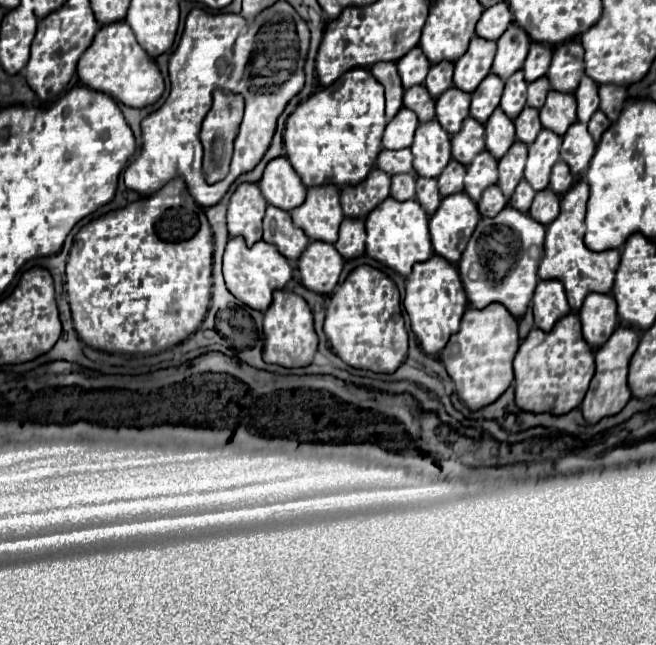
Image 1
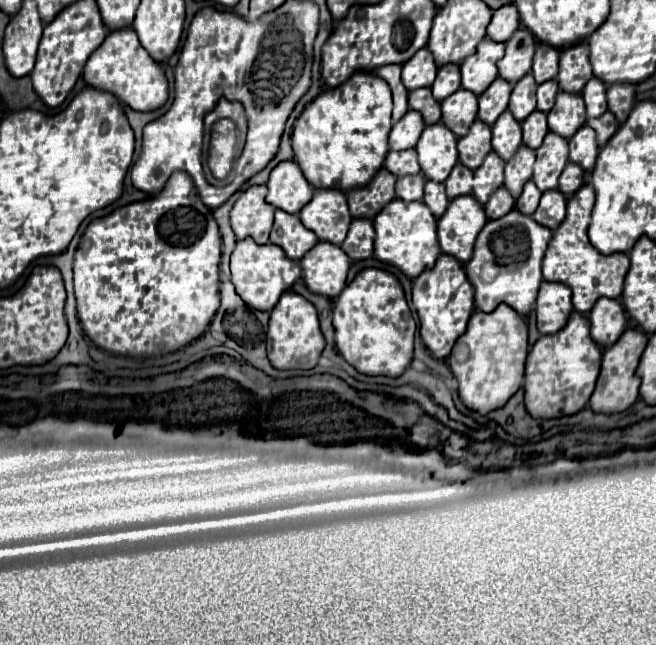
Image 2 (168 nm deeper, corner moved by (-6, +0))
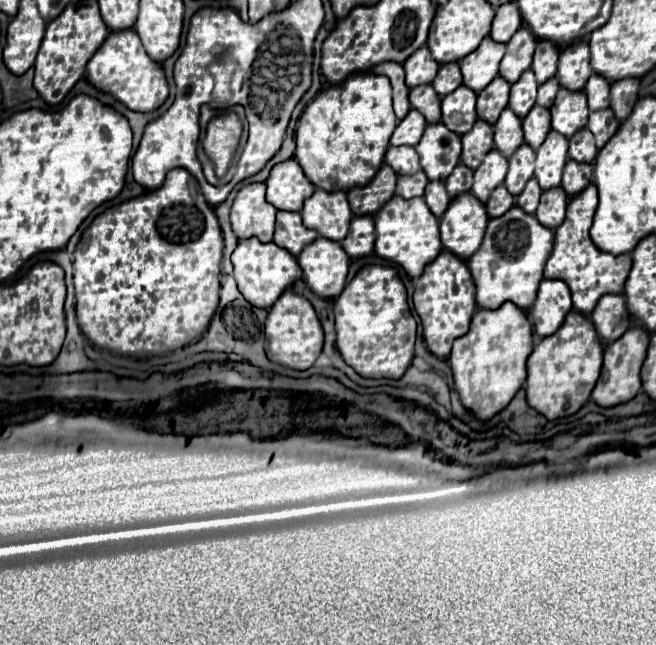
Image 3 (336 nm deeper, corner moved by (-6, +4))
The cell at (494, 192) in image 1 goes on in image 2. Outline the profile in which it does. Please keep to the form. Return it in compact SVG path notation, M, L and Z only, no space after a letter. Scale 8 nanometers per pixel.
M500 187L496 189L496 193L492 193L492 197L488 199L488 203L484 205L484 211L486 211L486 217L488 219L500 219L504 217L506 213L510 213L514 209L514 197L508 193L506 187Z

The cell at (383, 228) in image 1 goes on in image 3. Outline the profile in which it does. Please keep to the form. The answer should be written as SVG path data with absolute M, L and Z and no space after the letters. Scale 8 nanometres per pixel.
M394 195L376 215L376 253L388 261L394 261L404 267L404 271L410 277L420 277L424 267L432 263L438 253L442 251L440 243L440 231L438 231L438 219L428 209L426 201L422 197L414 199L402 199Z

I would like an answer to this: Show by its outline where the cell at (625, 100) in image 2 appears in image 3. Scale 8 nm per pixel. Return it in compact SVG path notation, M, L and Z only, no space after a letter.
M620 79L614 81L610 87L610 109L618 117L618 121L624 121L638 99L638 87L640 79Z

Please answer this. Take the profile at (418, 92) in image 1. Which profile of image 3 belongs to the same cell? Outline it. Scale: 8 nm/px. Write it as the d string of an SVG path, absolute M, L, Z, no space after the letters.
M418 85L410 89L410 105L418 109L428 123L440 121L440 95L432 85Z

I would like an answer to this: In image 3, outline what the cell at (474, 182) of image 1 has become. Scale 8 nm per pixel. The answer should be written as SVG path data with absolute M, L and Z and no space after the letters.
M492 149L484 161L480 163L480 167L474 171L474 185L472 185L472 193L482 201L486 203L490 193L504 183L504 177L506 177L506 171L508 171L508 161L506 157L498 151L498 149Z

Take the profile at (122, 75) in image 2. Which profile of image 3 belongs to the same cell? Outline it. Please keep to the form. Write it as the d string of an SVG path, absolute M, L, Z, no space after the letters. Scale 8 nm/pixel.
M134 29L112 31L106 37L104 45L88 61L86 77L96 89L114 95L132 111L142 111L142 113L154 111L168 99L168 83L164 77L164 69L160 67L160 63L148 57Z

